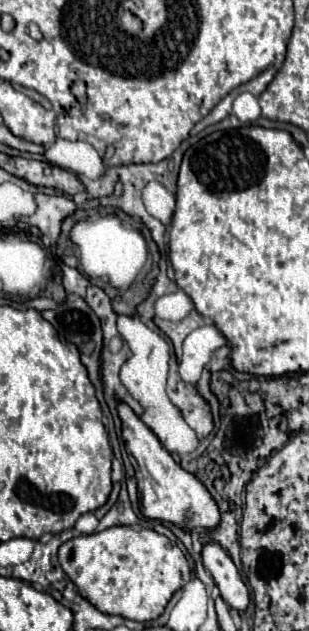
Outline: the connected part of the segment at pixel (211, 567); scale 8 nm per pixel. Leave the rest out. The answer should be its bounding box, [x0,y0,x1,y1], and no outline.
[201,542,249,610]

